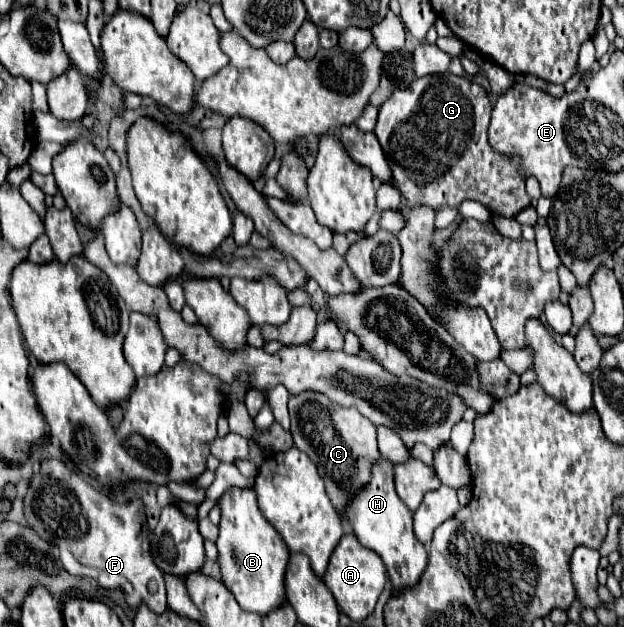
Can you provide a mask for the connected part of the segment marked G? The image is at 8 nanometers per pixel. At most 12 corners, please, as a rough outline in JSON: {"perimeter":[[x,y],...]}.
{"perimeter":[[420,77],[374,133],[406,205],[530,205],[476,81]]}

